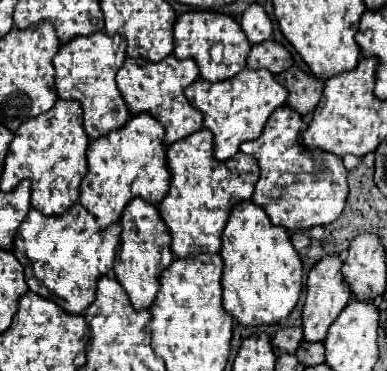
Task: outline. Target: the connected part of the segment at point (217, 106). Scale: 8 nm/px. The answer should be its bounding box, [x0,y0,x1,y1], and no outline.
[186,67,288,161]

